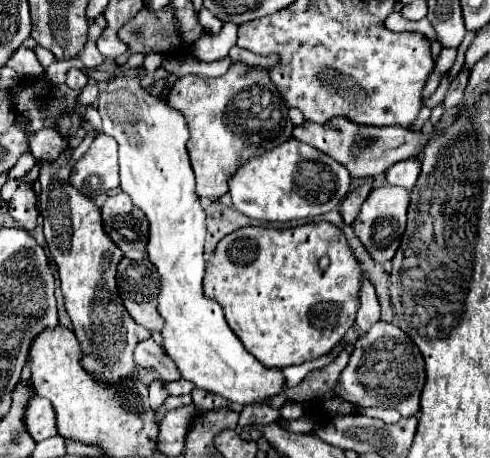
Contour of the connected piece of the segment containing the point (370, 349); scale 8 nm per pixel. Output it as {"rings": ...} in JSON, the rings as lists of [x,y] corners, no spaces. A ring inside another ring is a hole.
{"rings":[[[379,321],[361,337],[351,353],[347,367],[339,377],[335,393],[357,407],[397,409],[403,417],[419,413],[419,395],[425,385],[425,363],[421,351],[411,343],[411,337],[397,325]]]}

